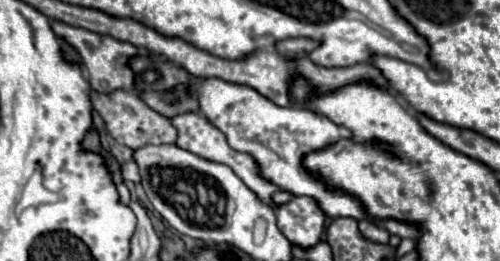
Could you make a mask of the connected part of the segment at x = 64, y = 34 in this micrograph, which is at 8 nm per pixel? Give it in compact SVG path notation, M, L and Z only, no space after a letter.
M54 21L54 23L56 23L56 25L52 25L54 33L60 39L64 39L66 43L74 43L74 47L78 47L78 53L82 55L82 63L90 75L92 89L102 91L102 93L110 93L114 89L128 89L128 91L134 89L134 73L128 67L128 59L138 55L138 49L134 45L110 39L110 35L98 35L98 33L92 33L92 31L86 31L80 27L70 27L70 25L58 23L58 21Z

